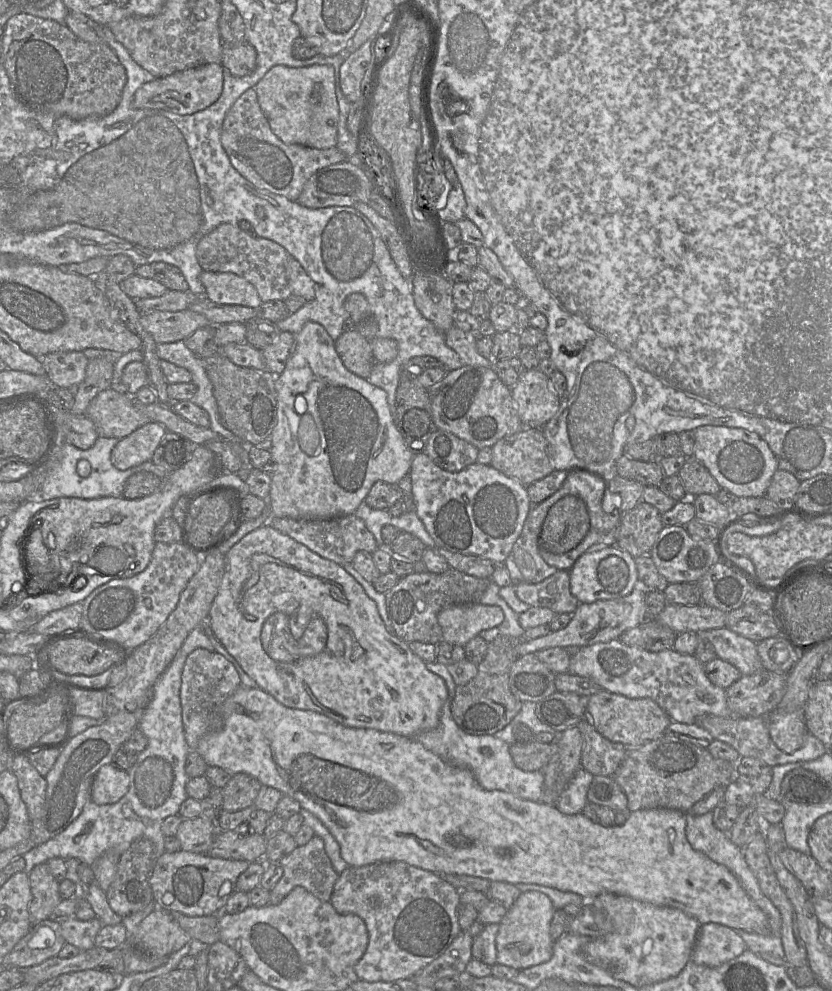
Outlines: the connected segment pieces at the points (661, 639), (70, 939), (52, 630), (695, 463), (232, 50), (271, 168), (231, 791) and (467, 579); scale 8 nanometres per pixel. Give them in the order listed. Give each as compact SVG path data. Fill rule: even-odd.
M646 619L637 626L626 630L619 641L628 646L638 646L644 650L658 652L673 648L677 633L657 619Z
M73 916L59 921L61 934L66 943L76 946L81 951L95 947L95 938L102 927L97 917L89 921L81 921Z
M75 603L60 610L52 611L35 624L32 630L47 637L72 631L82 626L83 603Z
M694 457L686 458L678 476L688 497L696 497L699 494L716 495L721 489L707 468Z
M248 41L239 44L223 43L221 65L232 75L249 75L255 70L256 64L257 52Z
M254 88L246 90L227 112L220 143L235 170L256 188L296 201L310 177L322 168L347 160L337 147L316 149L285 144L271 130Z
M234 774L222 789L222 810L237 812L254 805L261 786L256 778L248 774Z
M448 569L443 573L415 573L400 577L398 583L387 593L386 607L394 634L405 643L419 641L438 644L442 641L442 630L438 624L438 614L445 608L465 603L477 602L490 584L491 578L478 578Z

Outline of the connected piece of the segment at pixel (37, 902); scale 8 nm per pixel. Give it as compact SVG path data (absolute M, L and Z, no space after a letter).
M47 863L36 865L29 873L31 926L53 918L53 911L61 901L60 882L50 873Z

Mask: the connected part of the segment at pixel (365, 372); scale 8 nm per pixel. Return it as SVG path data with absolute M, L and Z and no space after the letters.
M356 330L343 332L335 341L335 350L350 372L364 379L369 377L374 365L370 340Z

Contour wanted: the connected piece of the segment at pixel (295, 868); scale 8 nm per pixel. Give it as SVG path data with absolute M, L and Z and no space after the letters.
M315 835L306 845L297 846L279 861L279 865L283 868L283 875L270 891L270 904L279 904L295 887L306 889L321 901L330 901L339 874L333 869L319 836Z

